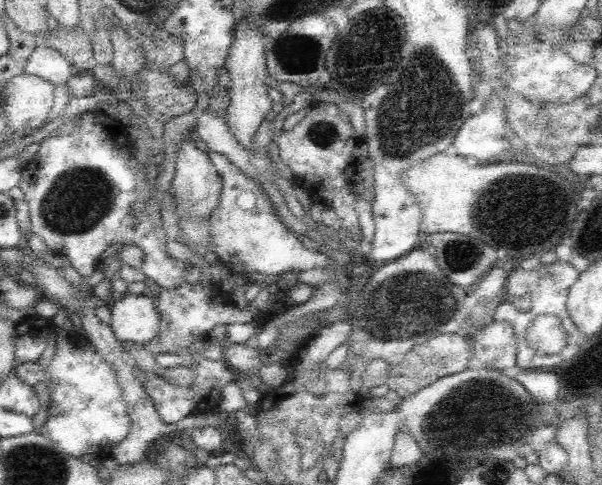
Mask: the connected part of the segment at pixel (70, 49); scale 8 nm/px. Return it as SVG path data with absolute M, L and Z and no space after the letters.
M80 24L73 27L59 25L56 30L45 29L36 39L36 45L51 46L63 54L70 61L75 75L98 68L91 38Z

